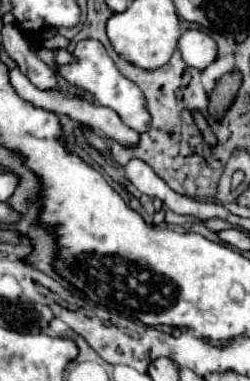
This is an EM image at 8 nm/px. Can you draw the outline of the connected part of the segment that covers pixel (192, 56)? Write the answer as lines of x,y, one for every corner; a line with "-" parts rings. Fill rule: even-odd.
187,29
179,37
179,51
183,61
195,69
205,69
217,59
217,43
201,29

